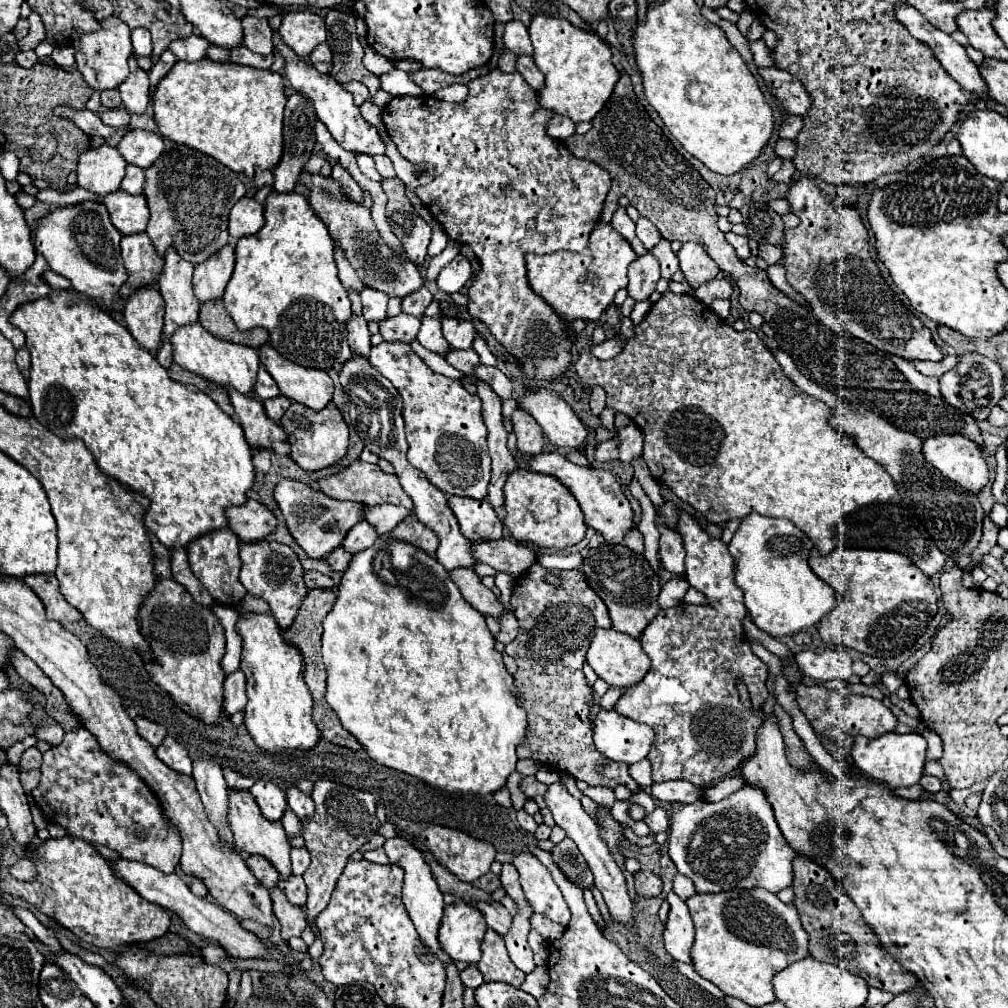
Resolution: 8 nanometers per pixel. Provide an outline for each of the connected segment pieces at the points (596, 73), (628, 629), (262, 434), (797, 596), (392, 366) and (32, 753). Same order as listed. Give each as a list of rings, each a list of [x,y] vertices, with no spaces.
[[[535,16],[529,26],[529,38],[533,44],[533,60],[545,76],[545,86],[537,92],[541,108],[563,114],[573,122],[591,122],[619,80],[609,46],[597,34],[583,32],[565,18],[551,16]]]
[[[605,544],[605,548],[595,550],[595,556],[593,556],[593,550],[587,548],[579,570],[585,574],[589,586],[607,604],[609,616],[613,620],[613,628],[617,632],[639,638],[641,632],[645,630],[645,626],[649,626],[649,622],[659,614],[661,606],[659,606],[657,598],[661,592],[661,580],[655,574],[655,570],[649,566],[645,556],[635,554],[627,546]]]
[[[237,390],[227,392],[251,448],[271,448],[275,440],[287,440],[287,434],[281,430],[281,426],[265,414],[263,402],[257,396],[239,394]]]
[[[757,512],[741,520],[729,542],[729,552],[735,558],[735,584],[743,590],[749,616],[757,628],[775,638],[815,626],[837,602],[835,590],[819,580],[807,564],[811,548],[811,540],[793,522]]]
[[[381,342],[371,348],[369,362],[391,380],[403,398],[403,420],[409,444],[407,460],[441,492],[483,500],[491,480],[491,458],[487,452],[481,400],[469,394],[461,380],[435,374],[409,344]]]
[[[35,746],[25,750],[21,756],[21,762],[19,762],[19,772],[29,772],[29,770],[35,770],[39,766],[41,766],[41,752]]]

